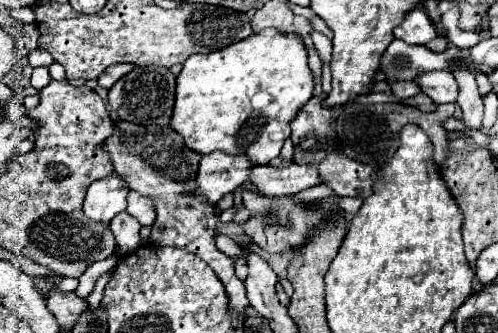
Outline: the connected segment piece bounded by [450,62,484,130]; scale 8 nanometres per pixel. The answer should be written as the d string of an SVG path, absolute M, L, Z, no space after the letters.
M452 62L450 66L450 72L454 74L456 82L458 82L458 98L456 98L456 104L462 108L462 114L464 114L464 122L470 126L470 128L482 128L482 96L478 92L478 84L474 80L474 72L462 64L462 62Z

